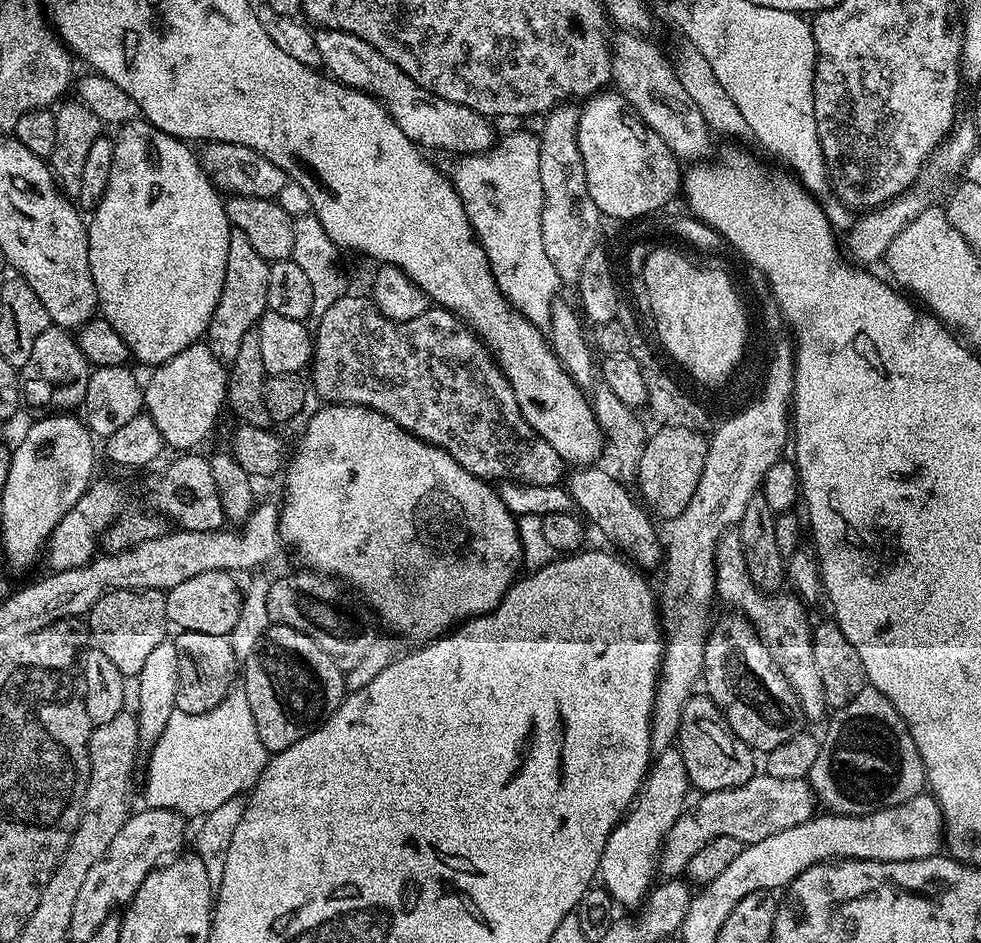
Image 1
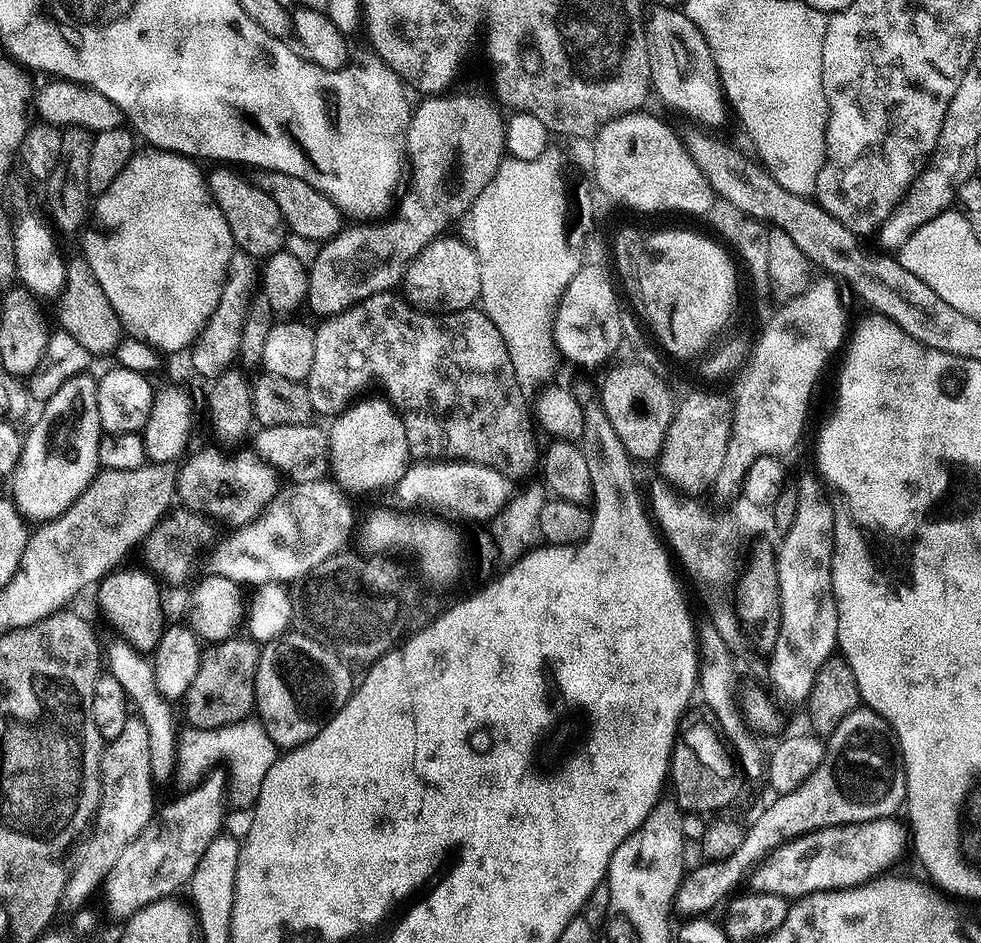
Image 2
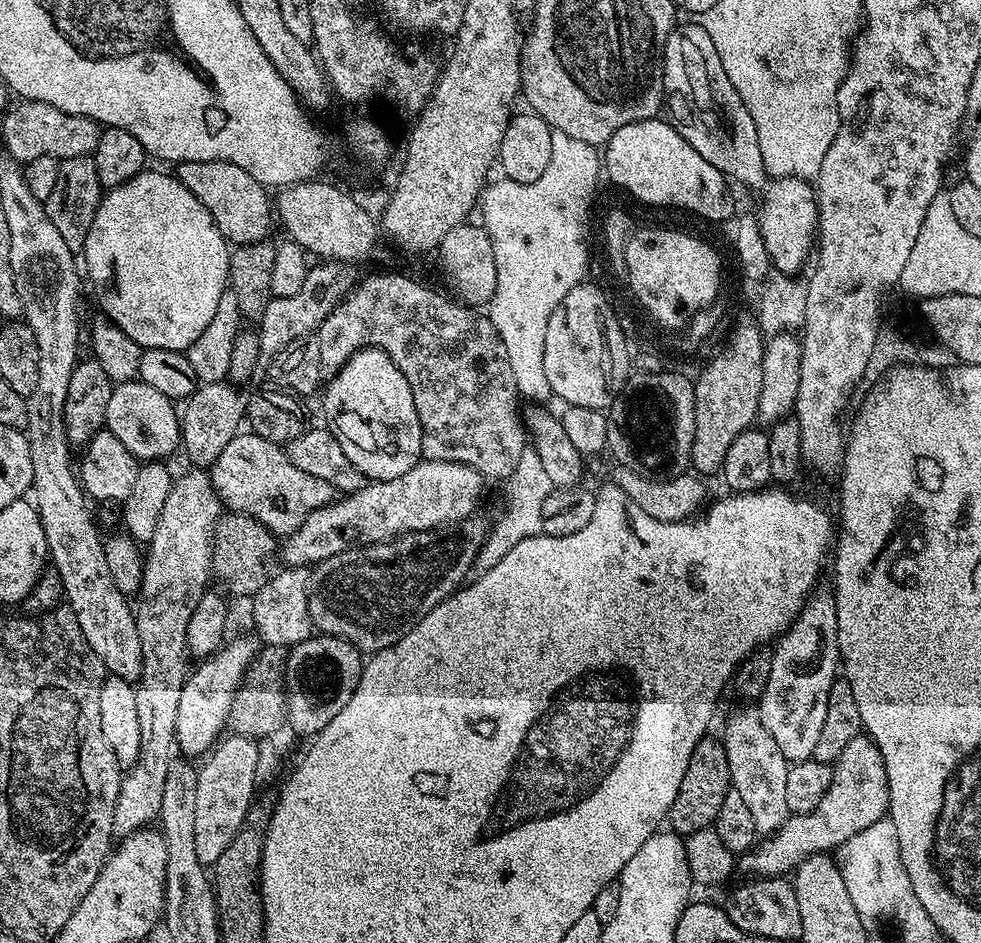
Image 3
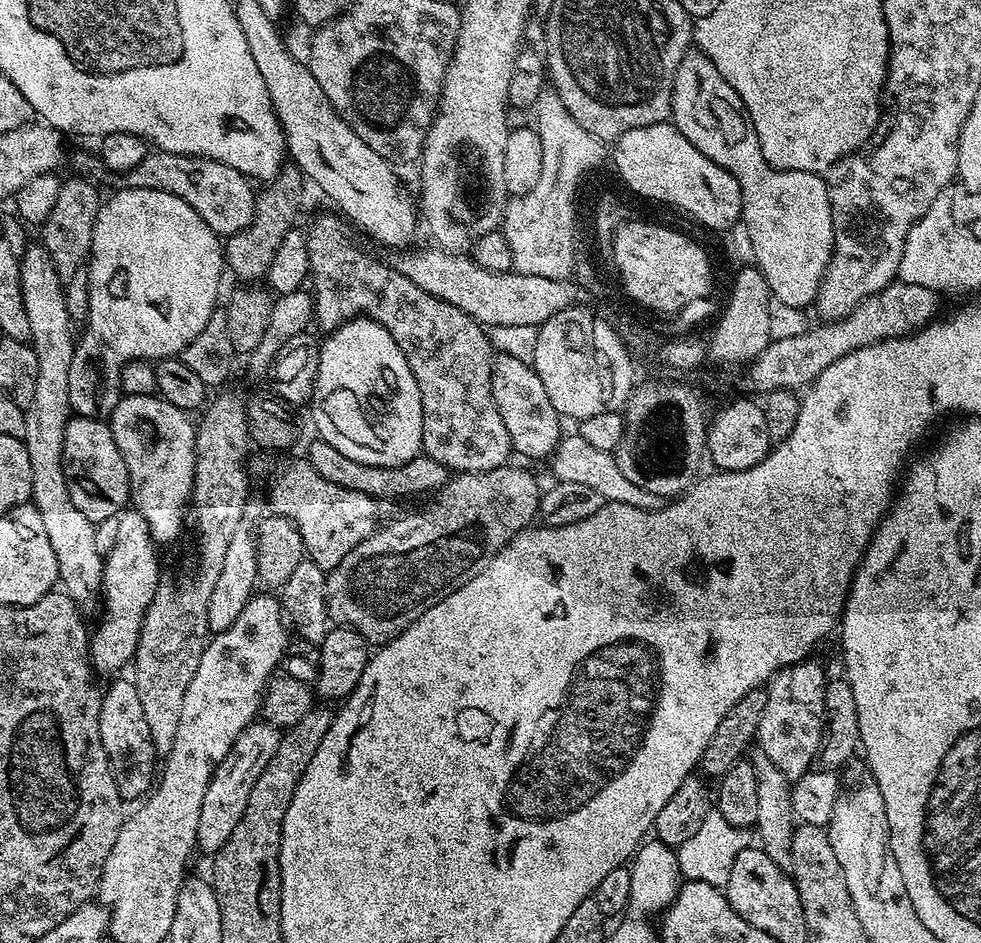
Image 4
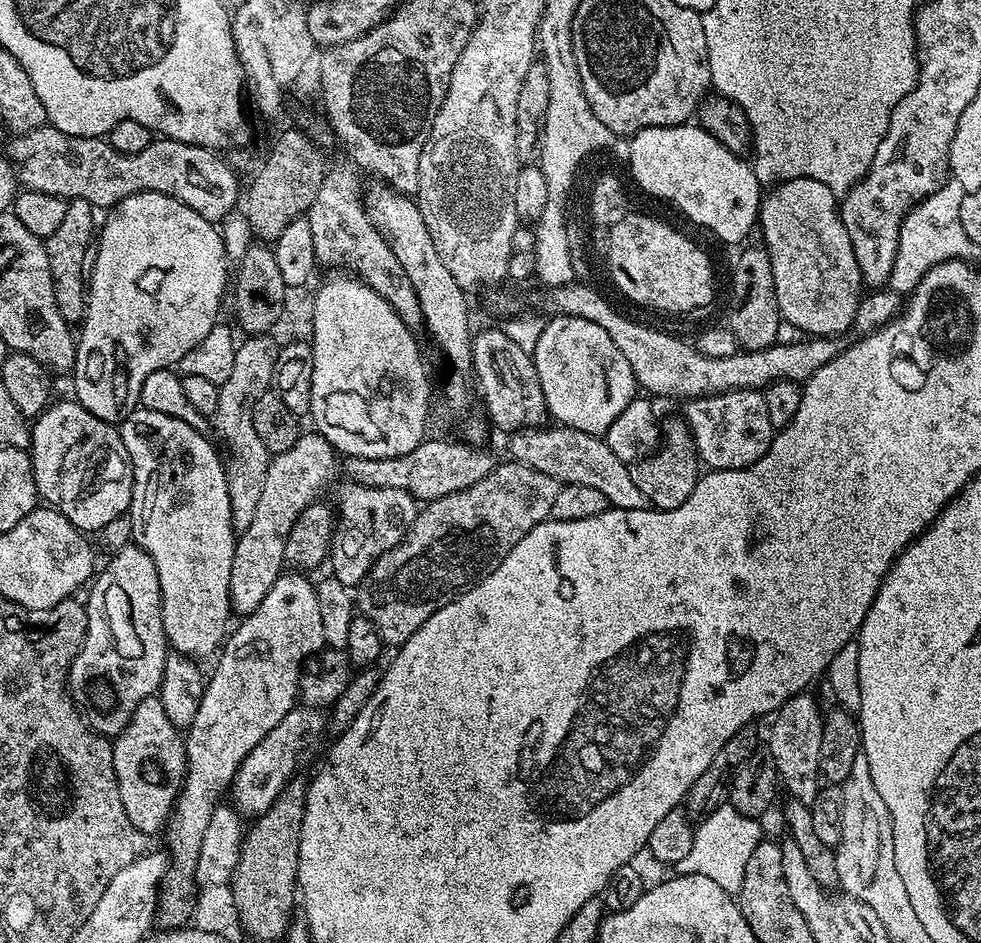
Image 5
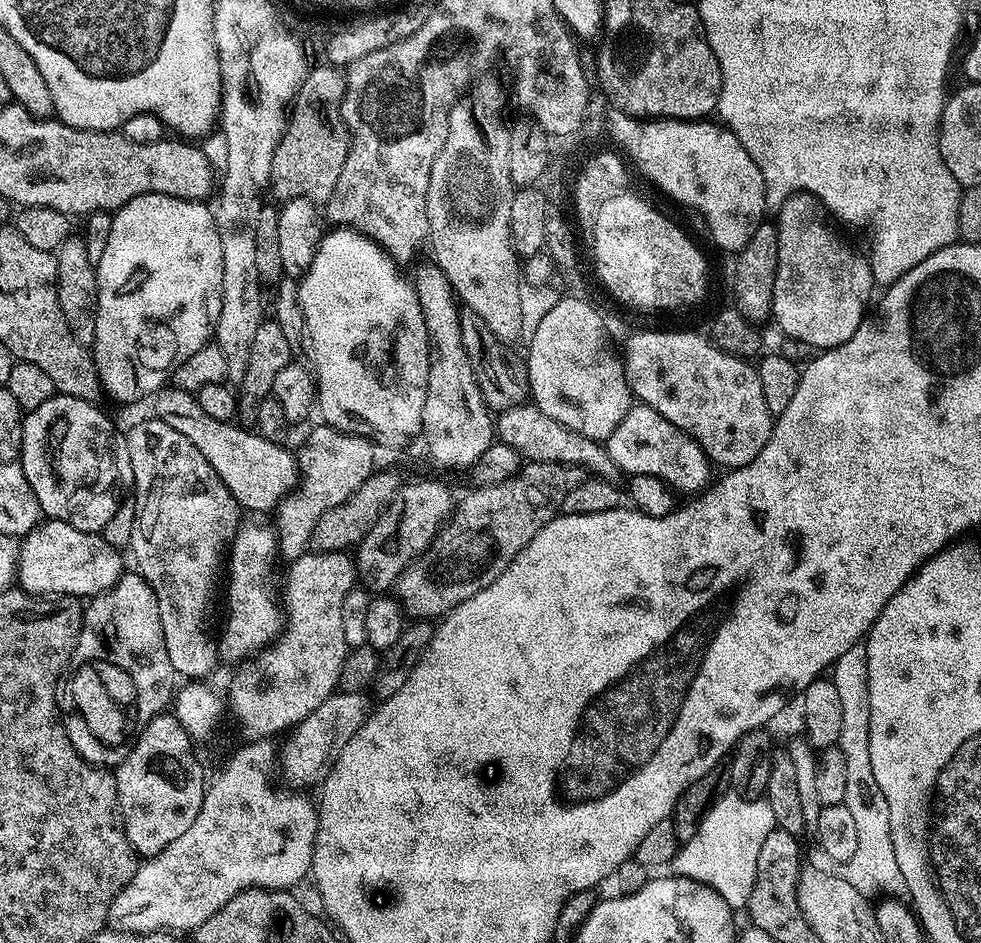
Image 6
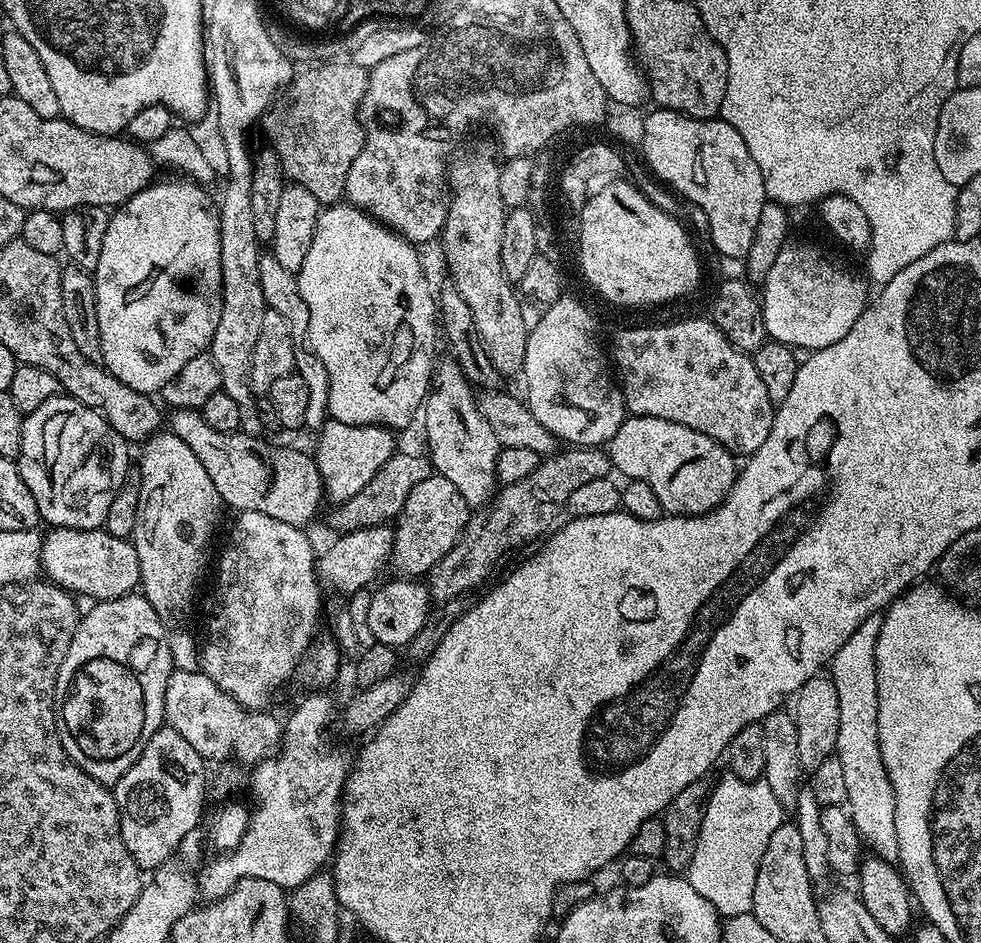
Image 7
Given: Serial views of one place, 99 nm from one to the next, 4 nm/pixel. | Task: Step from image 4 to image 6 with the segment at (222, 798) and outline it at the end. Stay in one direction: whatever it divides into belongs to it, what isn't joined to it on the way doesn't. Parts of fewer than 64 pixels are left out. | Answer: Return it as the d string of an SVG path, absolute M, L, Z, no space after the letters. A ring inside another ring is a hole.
M337 690L331 696L326 698L326 702L322 702L322 706L318 706L318 710L314 710L308 715L303 722L297 724L295 728L287 733L288 741L284 744L284 749L279 749L278 764L280 760L280 772L284 775L284 780L288 784L293 784L293 789L308 790L311 784L319 785L324 777L328 775L334 761L339 757L340 751L348 747L348 743L355 740L356 733L361 731L364 726L364 720L370 714L370 704L364 701L365 697L358 692L345 692Z

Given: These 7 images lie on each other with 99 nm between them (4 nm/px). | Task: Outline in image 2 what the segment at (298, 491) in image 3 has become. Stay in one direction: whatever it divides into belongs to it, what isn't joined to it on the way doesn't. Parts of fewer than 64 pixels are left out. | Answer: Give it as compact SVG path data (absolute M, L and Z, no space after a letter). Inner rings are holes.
M211 447L201 452L193 451L179 465L175 495L183 507L213 521L229 520L232 526L248 524L274 498L278 489L278 473L275 468L264 463L255 451L240 452L230 460L220 453L223 451L219 447Z

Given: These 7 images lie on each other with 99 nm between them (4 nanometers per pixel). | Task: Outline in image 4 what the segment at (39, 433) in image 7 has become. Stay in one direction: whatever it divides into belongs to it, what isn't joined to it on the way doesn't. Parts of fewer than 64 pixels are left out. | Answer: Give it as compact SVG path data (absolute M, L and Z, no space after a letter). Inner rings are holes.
M73 415L65 430L64 468L74 505L95 522L111 521L130 500L128 467L114 442L111 427L94 416Z

